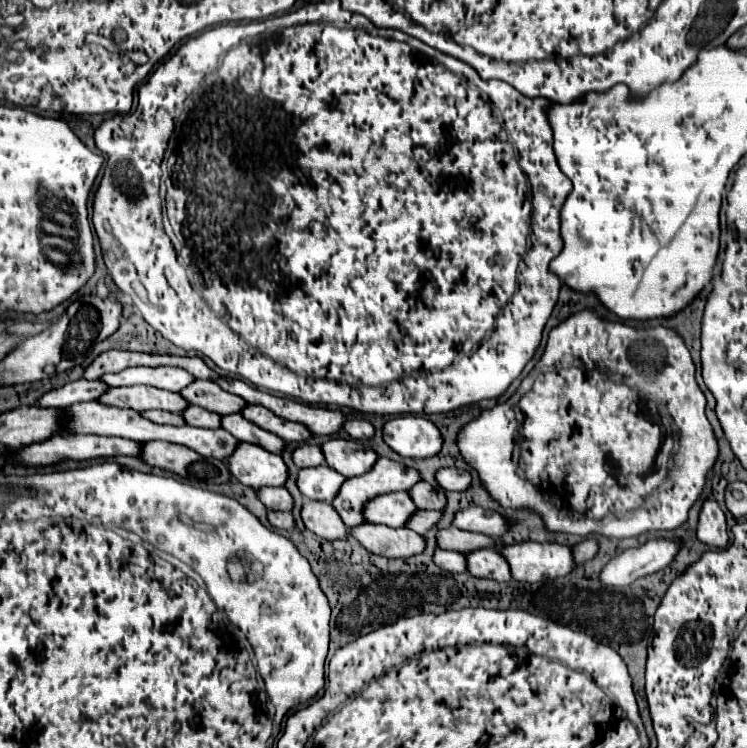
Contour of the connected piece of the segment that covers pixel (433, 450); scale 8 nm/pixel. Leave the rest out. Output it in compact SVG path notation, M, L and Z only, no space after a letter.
M415 415L395 417L383 425L383 441L403 457L433 457L439 453L443 439L439 429Z

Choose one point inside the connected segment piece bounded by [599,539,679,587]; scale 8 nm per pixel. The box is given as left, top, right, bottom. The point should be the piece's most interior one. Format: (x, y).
(623, 569)

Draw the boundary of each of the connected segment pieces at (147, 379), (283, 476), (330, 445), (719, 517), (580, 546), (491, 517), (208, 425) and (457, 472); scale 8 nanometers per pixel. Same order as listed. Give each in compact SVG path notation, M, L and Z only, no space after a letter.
M129 367L119 373L99 377L107 387L123 387L123 385L151 385L165 391L181 391L185 389L193 377L175 367Z
M241 443L235 447L231 457L227 457L227 465L239 483L253 489L283 487L287 481L287 467L283 459L259 445Z
M331 439L321 445L321 451L323 451L325 463L345 477L363 475L377 461L377 455L373 449L361 443L355 443L351 439Z
M707 499L703 503L703 509L699 515L697 539L709 547L717 547L717 549L727 547L727 543L729 543L727 519L725 519L725 513L719 509L717 501Z
M585 539L573 547L573 561L575 565L583 565L585 561L591 561L597 553L597 541L595 539Z
M465 507L459 509L453 517L453 525L457 529L463 531L471 531L471 533L483 533L489 537L499 539L501 535L507 533L509 523L495 511L487 511L481 507Z
M187 407L187 411L181 413L185 423L187 425L193 425L193 427L205 427L205 429L219 429L221 427L221 417L203 409L203 407Z
M439 469L435 473L435 479L437 479L437 485L443 489L443 491L465 491L469 487L469 471L461 471L461 469Z

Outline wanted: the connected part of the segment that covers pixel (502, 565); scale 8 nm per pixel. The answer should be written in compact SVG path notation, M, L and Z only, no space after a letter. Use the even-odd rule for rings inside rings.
M479 549L479 551L467 553L467 573L475 575L475 577L493 579L493 581L511 579L507 561L493 549Z

